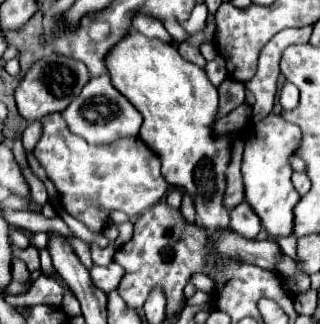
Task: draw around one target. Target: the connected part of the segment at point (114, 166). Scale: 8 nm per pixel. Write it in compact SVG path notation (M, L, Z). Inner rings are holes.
M51 113L41 123L43 133L33 151L35 159L53 181L61 207L89 231L103 233L113 211L137 217L167 195L169 185L161 175L161 161L139 137L121 137L111 145L89 145L67 129L61 113Z

